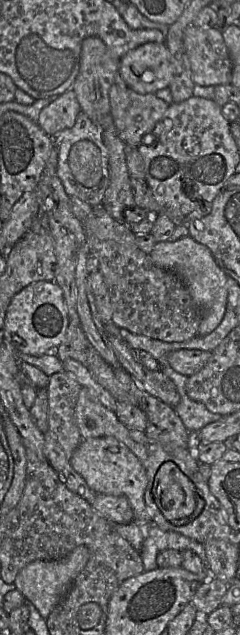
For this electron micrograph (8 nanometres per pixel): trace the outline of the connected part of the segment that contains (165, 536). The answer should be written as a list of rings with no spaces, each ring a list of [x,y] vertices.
[[[152,524],[145,528],[145,539],[142,550],[140,551],[144,570],[152,571],[157,569],[157,555],[162,551],[170,549],[178,551],[193,551],[200,557],[207,569],[207,557],[204,544],[176,532],[164,531],[157,525]]]

